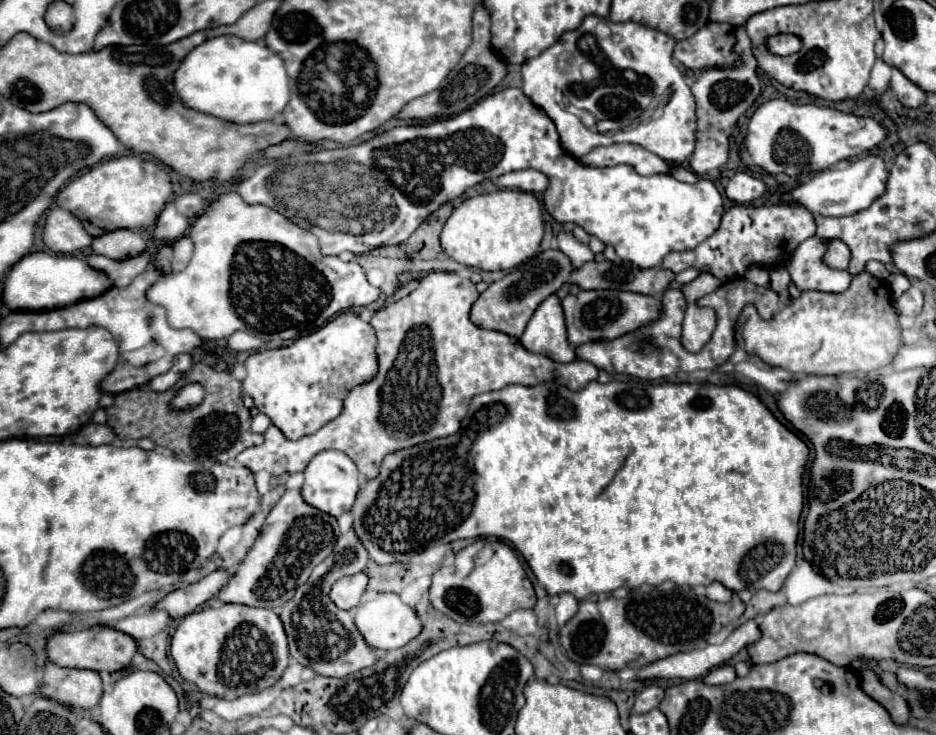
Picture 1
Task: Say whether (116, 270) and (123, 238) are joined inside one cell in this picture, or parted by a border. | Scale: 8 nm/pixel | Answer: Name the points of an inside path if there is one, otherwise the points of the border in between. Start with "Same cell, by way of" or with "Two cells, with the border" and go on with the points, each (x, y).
Two cells, with the border (90, 252), (109, 257), (110, 259), (124, 260), (130, 257), (137, 257), (150, 249)

